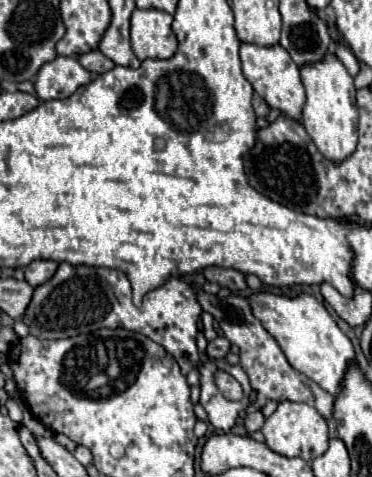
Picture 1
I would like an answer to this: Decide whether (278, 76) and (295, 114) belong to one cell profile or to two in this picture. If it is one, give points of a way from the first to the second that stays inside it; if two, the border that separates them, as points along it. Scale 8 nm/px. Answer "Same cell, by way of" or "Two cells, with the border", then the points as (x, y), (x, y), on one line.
Same cell, by way of (298, 94)

